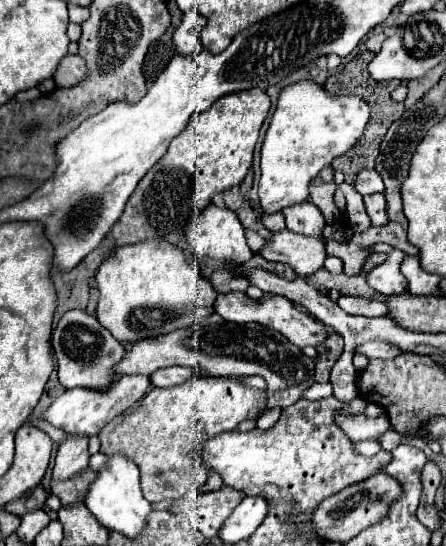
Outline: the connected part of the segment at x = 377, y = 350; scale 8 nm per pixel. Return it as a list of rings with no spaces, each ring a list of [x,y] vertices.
[[[379,340],[365,342],[365,344],[357,346],[355,354],[363,354],[367,358],[381,358],[381,360],[391,360],[391,358],[399,356],[399,352],[397,352],[395,346],[391,346],[387,342],[379,342]]]

